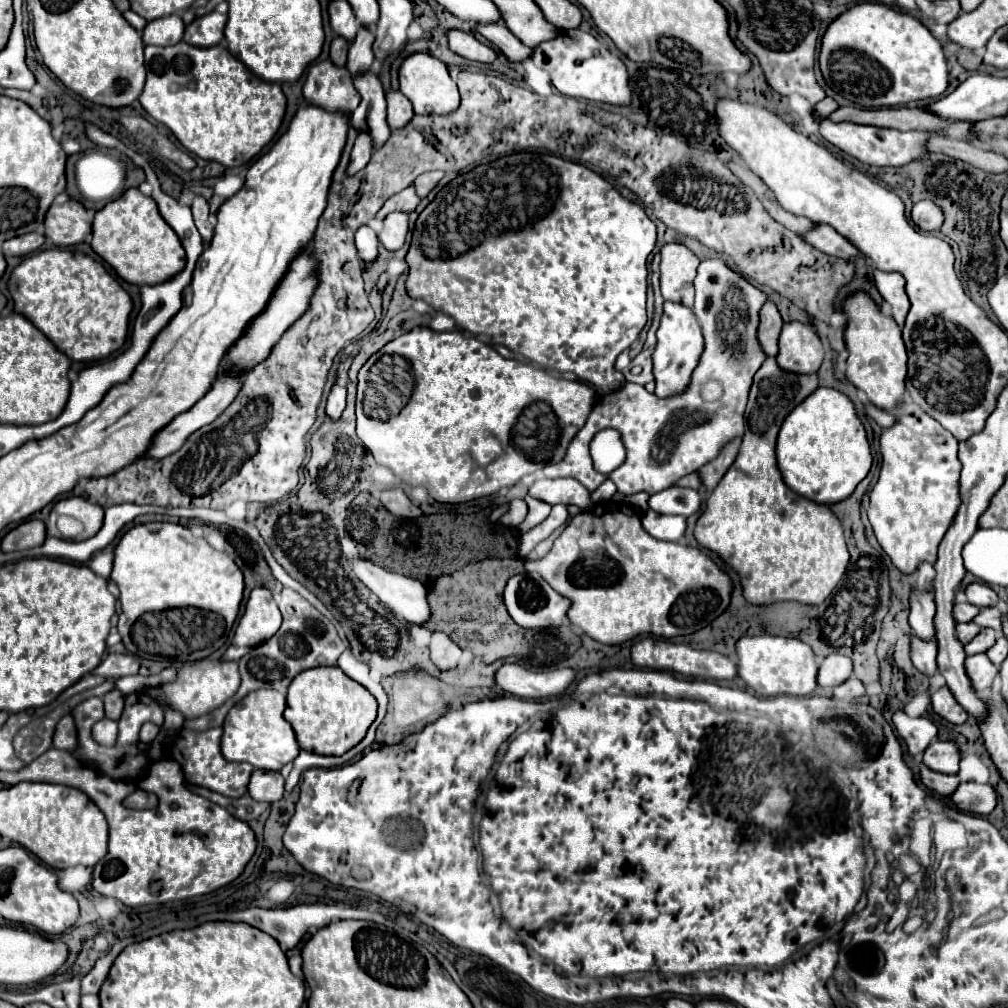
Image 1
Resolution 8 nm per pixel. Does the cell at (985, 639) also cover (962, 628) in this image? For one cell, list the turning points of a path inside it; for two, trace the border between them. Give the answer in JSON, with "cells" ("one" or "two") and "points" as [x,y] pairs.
{"cells":"two","points":[[964,646],[967,645],[967,643],[970,643],[979,634],[979,631],[982,628]]}

